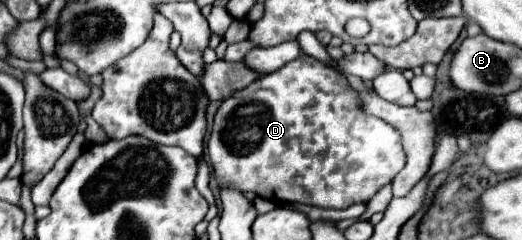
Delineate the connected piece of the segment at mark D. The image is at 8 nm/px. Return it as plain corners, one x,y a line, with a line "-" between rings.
310,55
258,77
246,89
228,97
216,111
208,153
220,187
250,191
276,203
306,203
324,209
368,203
378,189
396,177
406,161
398,131
378,117
364,115
346,79

